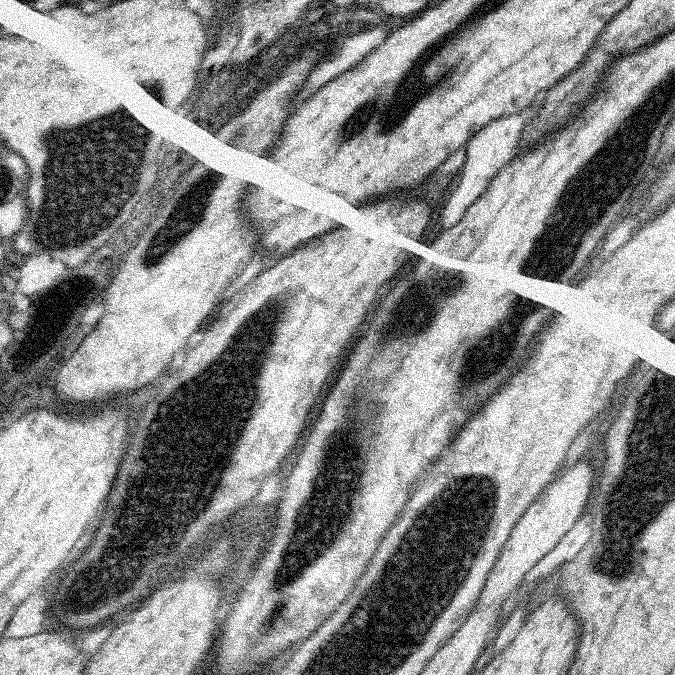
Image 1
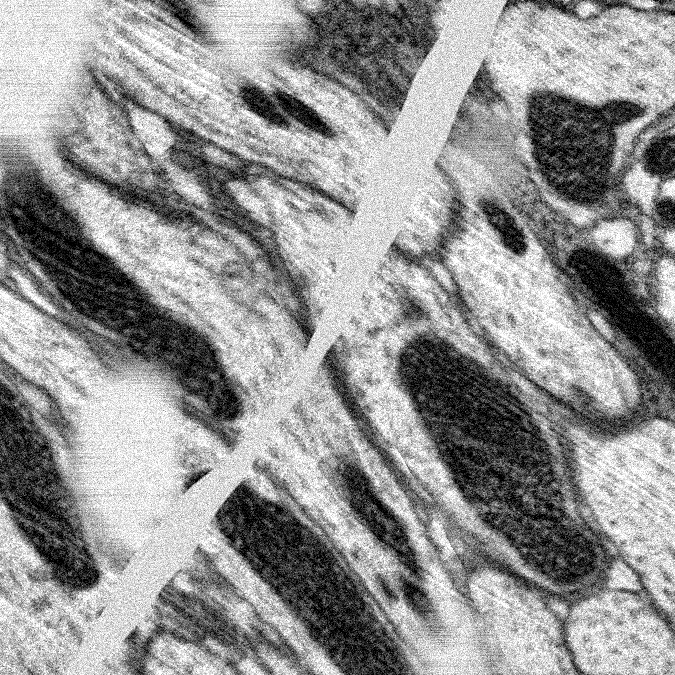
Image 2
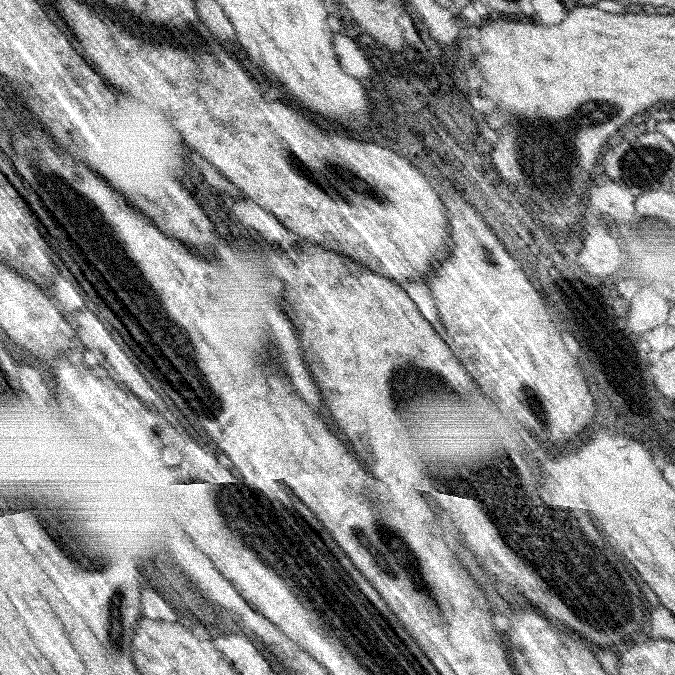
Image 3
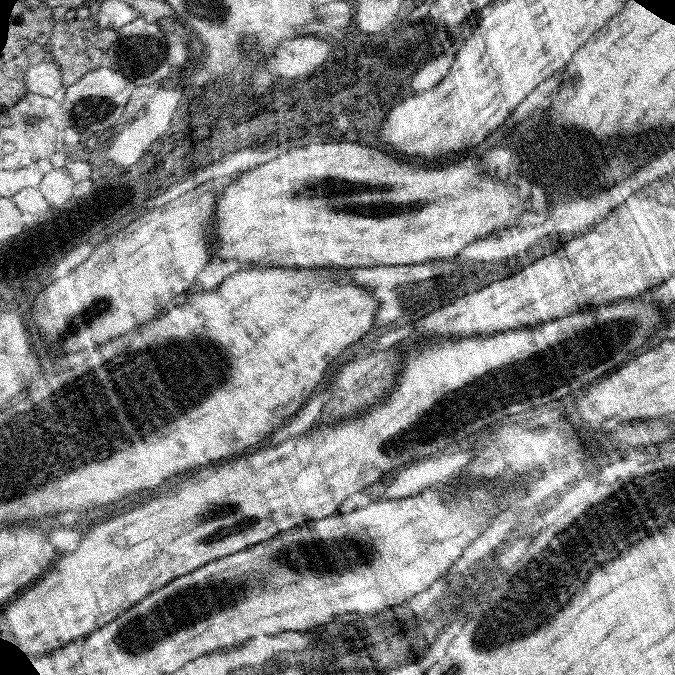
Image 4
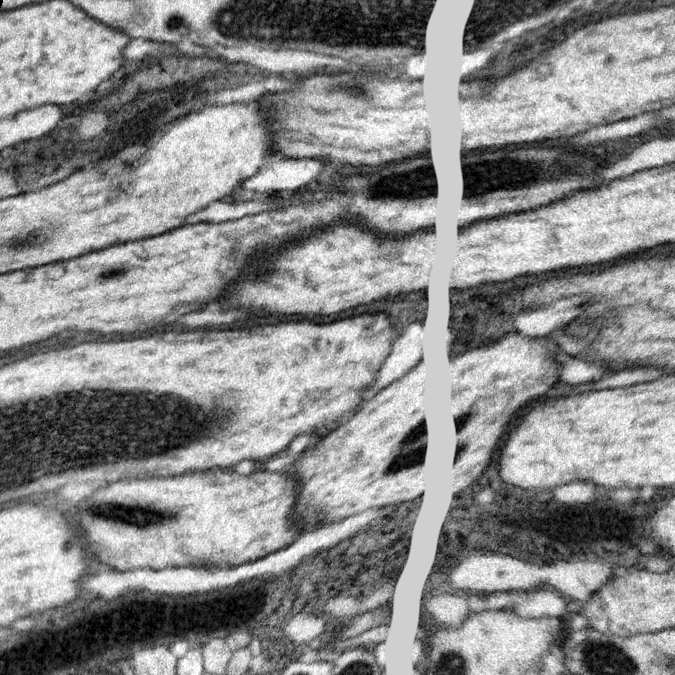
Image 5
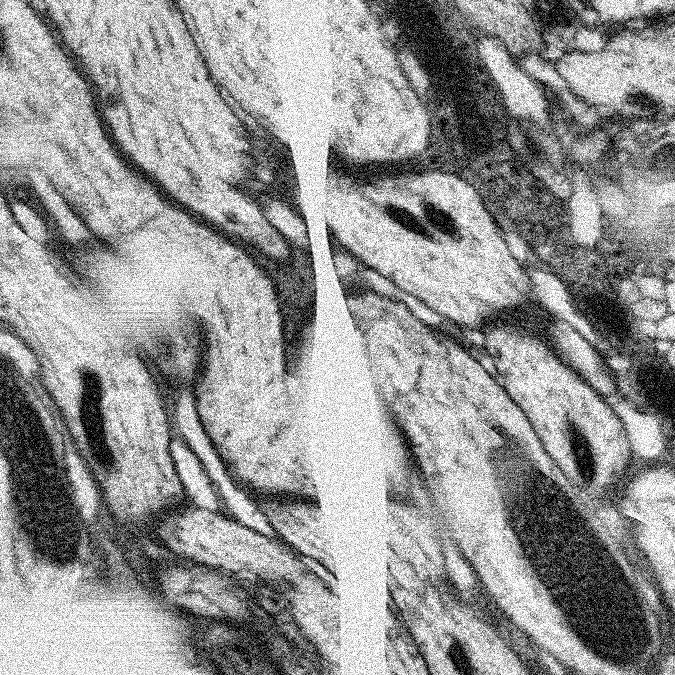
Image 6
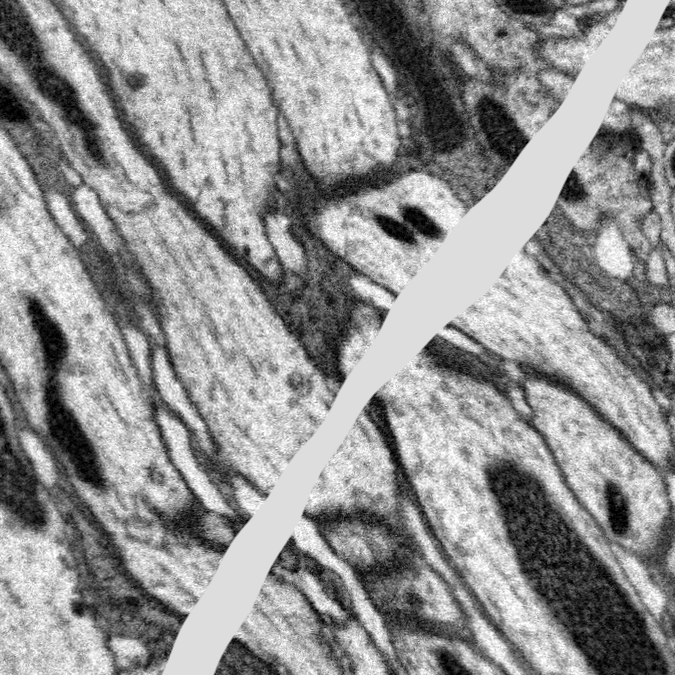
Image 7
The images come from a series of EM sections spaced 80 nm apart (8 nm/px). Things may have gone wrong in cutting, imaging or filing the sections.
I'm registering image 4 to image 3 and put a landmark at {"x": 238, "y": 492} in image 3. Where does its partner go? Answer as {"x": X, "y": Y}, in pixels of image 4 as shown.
{"x": 376, "y": 532}

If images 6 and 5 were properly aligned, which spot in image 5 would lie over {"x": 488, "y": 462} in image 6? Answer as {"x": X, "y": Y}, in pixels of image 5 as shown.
{"x": 162, "y": 396}

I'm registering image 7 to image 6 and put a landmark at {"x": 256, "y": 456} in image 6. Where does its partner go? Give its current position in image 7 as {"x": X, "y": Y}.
{"x": 267, "y": 425}

